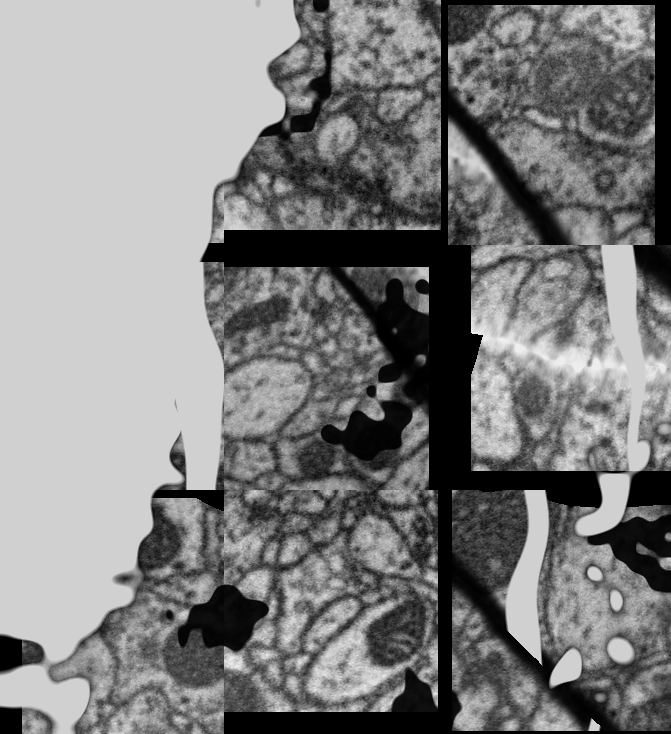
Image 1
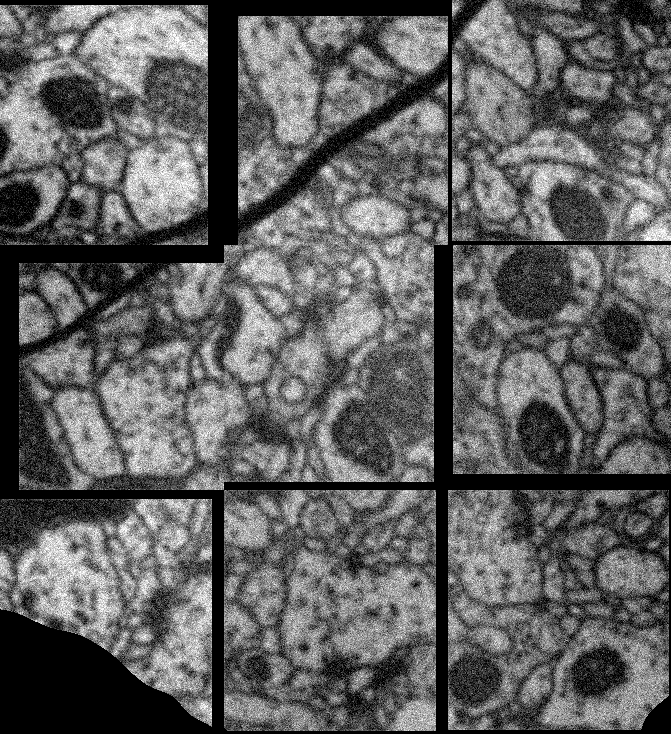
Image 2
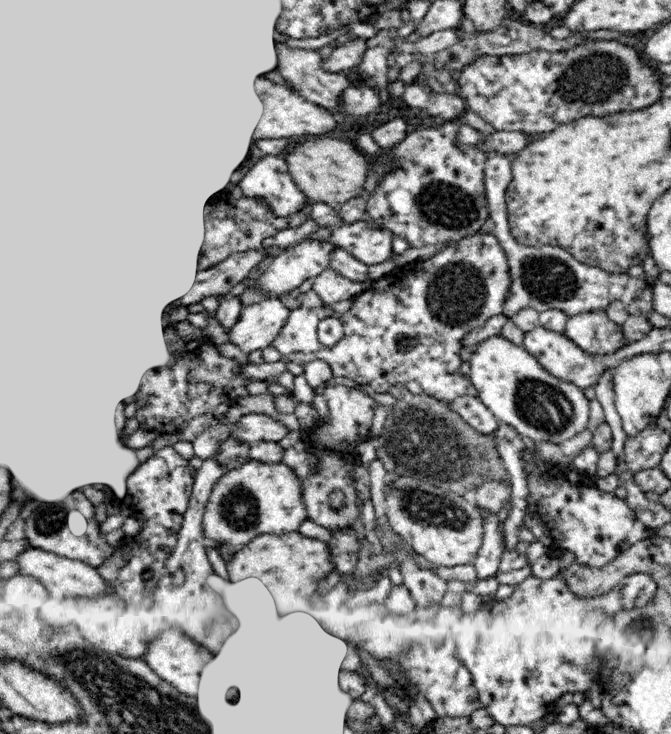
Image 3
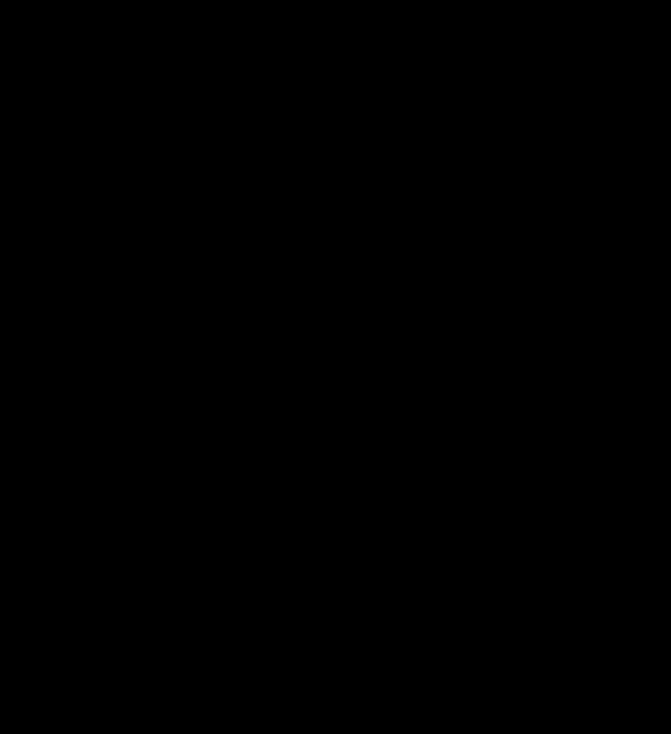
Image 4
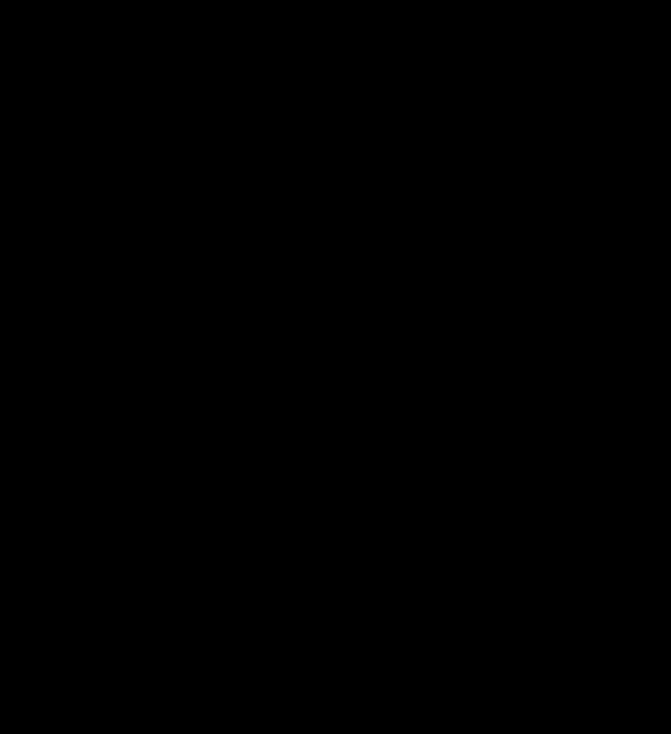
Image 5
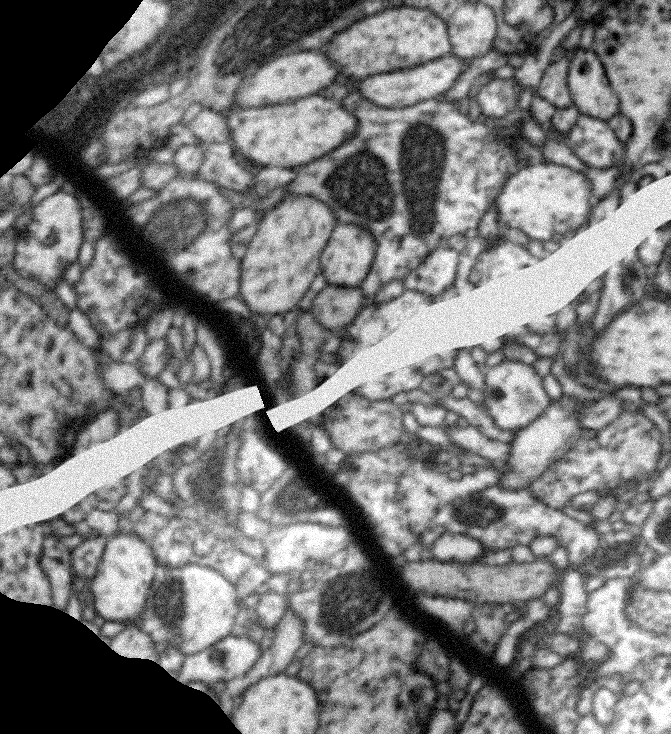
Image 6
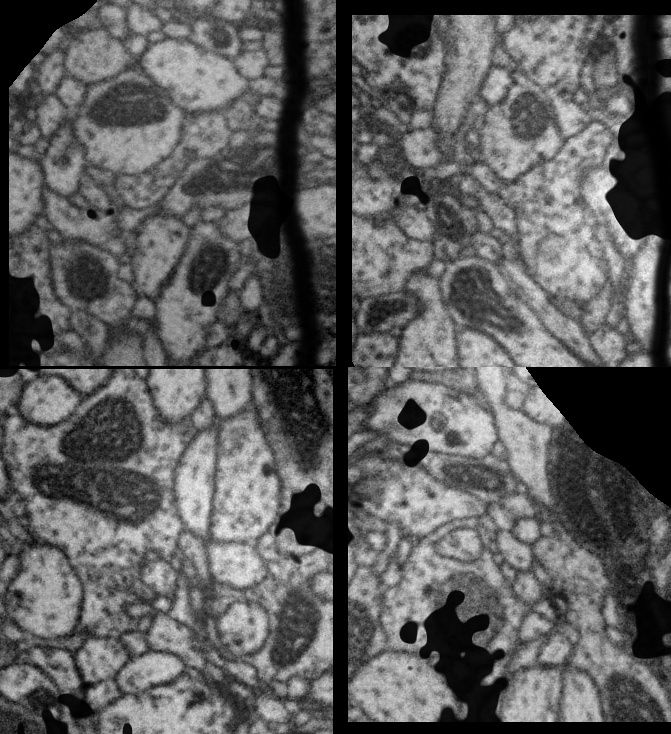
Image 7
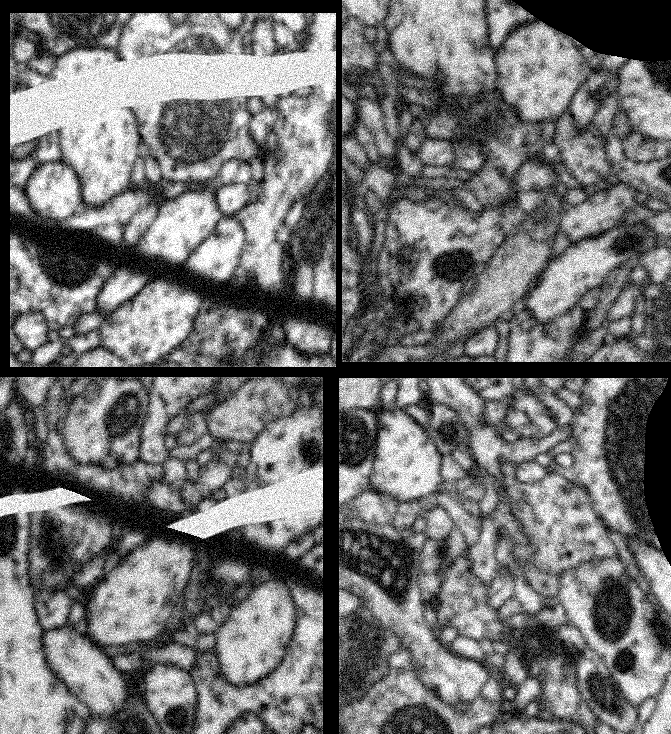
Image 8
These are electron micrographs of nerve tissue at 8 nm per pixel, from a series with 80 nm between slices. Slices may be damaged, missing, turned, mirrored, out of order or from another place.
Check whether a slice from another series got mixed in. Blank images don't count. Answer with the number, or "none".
none

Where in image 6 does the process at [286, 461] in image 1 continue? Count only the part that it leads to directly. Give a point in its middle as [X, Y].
[552, 86]

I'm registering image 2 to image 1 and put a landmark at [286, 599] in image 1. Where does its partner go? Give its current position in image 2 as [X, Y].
[617, 368]

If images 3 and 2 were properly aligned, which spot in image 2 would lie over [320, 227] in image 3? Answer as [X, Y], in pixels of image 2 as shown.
[463, 155]

